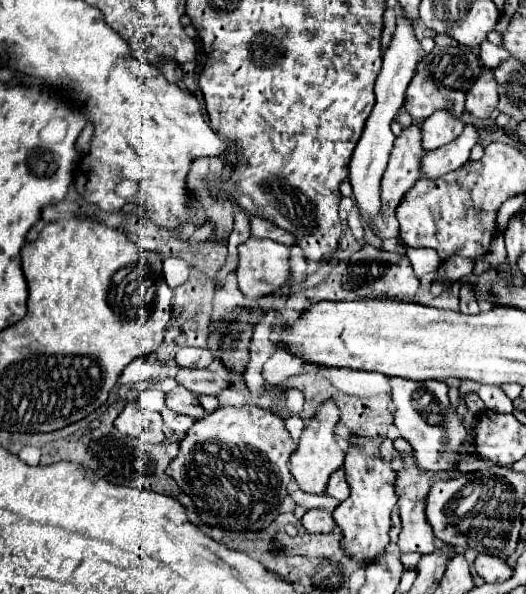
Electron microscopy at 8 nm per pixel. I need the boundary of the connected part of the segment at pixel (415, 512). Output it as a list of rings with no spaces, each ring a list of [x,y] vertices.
[[[402,453],[400,461],[402,461],[402,469],[396,475],[396,495],[398,495],[398,511],[400,511],[400,517],[402,517],[402,533],[400,533],[400,539],[398,539],[398,547],[400,547],[402,553],[416,551],[416,553],[426,555],[426,553],[432,553],[436,549],[434,533],[432,533],[430,523],[426,519],[426,497],[428,497],[428,491],[438,481],[458,477],[460,471],[458,471],[458,467],[450,469],[450,471],[422,471],[412,453]]]

